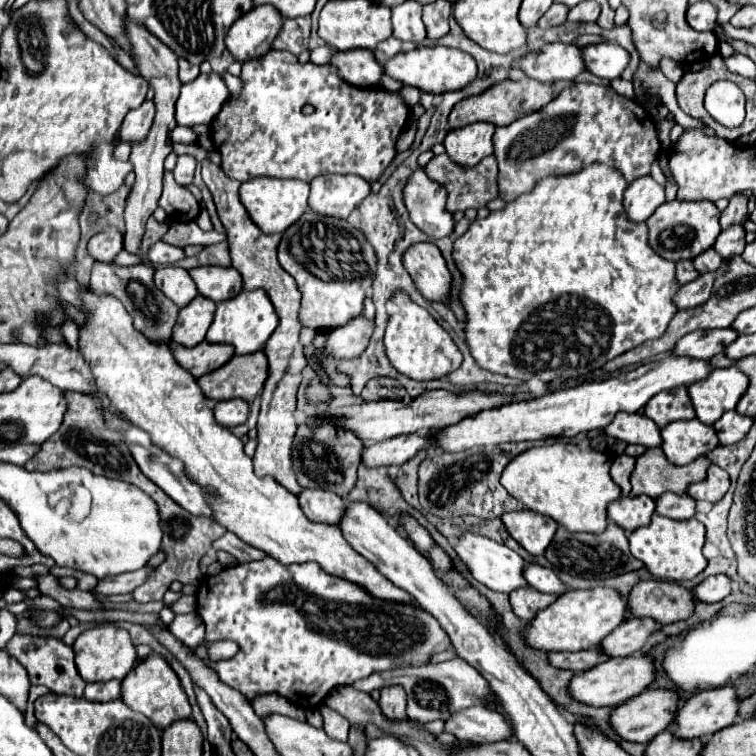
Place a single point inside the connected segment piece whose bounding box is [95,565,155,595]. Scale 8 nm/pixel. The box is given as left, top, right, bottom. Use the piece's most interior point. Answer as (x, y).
(126, 582)

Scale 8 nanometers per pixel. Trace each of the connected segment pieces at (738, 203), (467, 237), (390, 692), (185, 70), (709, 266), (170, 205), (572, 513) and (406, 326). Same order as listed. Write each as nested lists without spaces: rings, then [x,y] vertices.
[[[747,195],[731,197],[727,209],[721,213],[721,227],[727,229],[733,223],[743,223],[745,213],[747,213]]]
[[[591,163],[589,167],[581,169],[579,173],[571,175],[553,175],[541,179],[533,191],[519,195],[515,201],[507,203],[499,211],[491,211],[485,219],[475,219],[467,233],[459,237],[453,245],[453,259],[463,273],[463,289],[461,289],[461,301],[467,311],[467,327],[465,327],[465,339],[471,349],[473,359],[487,371],[501,373],[505,377],[513,377],[519,381],[529,381],[531,377],[541,379],[543,383],[555,381],[555,379],[569,379],[569,377],[581,377],[585,373],[601,369],[607,361],[615,359],[617,355],[649,341],[657,339],[665,333],[669,327],[669,321],[679,311],[675,305],[675,295],[679,291],[679,283],[675,277],[675,261],[663,259],[649,247],[649,233],[645,223],[633,223],[627,219],[623,209],[623,193],[625,193],[627,181],[619,169],[607,163]]]
[[[401,685],[383,687],[379,703],[381,703],[381,709],[385,709],[387,717],[391,717],[391,719],[405,719],[407,717],[407,713],[405,713],[407,695]]]
[[[179,59],[179,79],[181,79],[181,83],[189,83],[189,81],[193,81],[195,77],[199,75],[199,65],[193,65],[193,63],[189,63],[187,59]]]
[[[711,247],[711,249],[707,249],[707,251],[703,251],[701,255],[697,255],[695,259],[695,267],[697,267],[697,271],[699,273],[707,273],[707,271],[715,271],[719,265],[721,265],[721,255]]]
[[[171,171],[165,173],[163,195],[159,199],[159,205],[167,211],[167,217],[171,221],[193,221],[193,219],[197,219],[197,215],[201,211],[193,193],[185,187],[177,185]]]
[[[571,443],[533,447],[505,467],[501,483],[527,509],[555,519],[565,529],[601,533],[607,527],[607,505],[621,497],[621,489],[609,477],[611,461],[611,453],[579,449]]]
[[[395,291],[393,303],[399,311],[389,315],[385,329],[385,349],[391,365],[415,381],[439,379],[455,371],[461,365],[461,353],[449,333],[435,321],[435,317],[427,309],[417,307],[417,303],[411,301],[405,291]]]

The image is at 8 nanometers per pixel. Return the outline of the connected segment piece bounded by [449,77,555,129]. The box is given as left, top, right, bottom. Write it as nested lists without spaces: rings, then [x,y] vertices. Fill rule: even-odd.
[[[523,77],[519,81],[507,79],[503,83],[493,85],[489,91],[483,91],[481,95],[467,97],[467,99],[459,101],[449,115],[449,125],[451,125],[451,129],[459,129],[459,127],[465,127],[465,125],[475,123],[475,121],[487,121],[493,125],[509,125],[511,121],[545,107],[553,99],[553,95],[555,93],[553,93],[553,87],[549,83],[533,81],[529,77]]]

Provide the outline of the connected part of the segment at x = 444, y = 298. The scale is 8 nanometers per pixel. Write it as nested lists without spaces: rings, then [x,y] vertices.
[[[417,243],[409,247],[409,251],[405,251],[403,255],[403,263],[425,299],[449,305],[453,275],[437,245]]]

